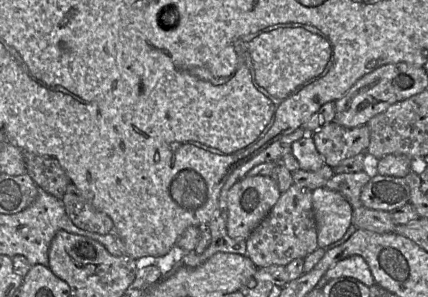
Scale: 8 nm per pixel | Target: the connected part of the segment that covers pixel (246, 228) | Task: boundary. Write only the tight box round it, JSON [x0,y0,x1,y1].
[227,176,281,240]

